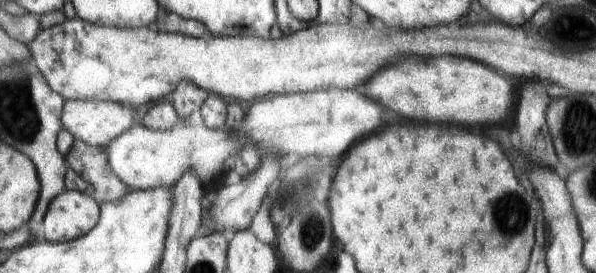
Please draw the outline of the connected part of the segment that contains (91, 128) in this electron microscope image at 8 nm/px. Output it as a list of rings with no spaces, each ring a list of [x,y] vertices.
[[[67,100],[63,105],[63,129],[69,131],[75,140],[85,141],[88,145],[106,147],[132,125],[132,109],[126,102],[110,100]]]

